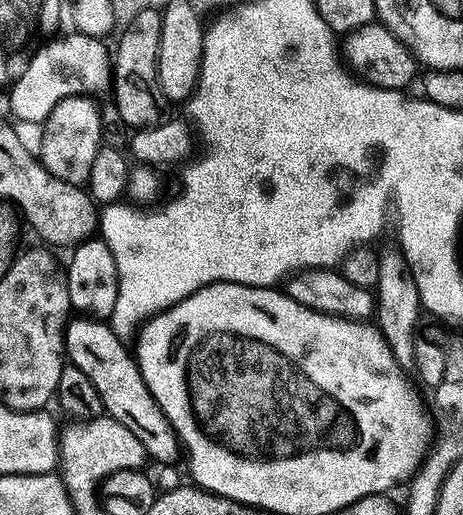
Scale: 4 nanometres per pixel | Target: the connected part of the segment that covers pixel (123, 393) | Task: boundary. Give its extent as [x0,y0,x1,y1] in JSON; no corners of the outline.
[64,318,182,464]

